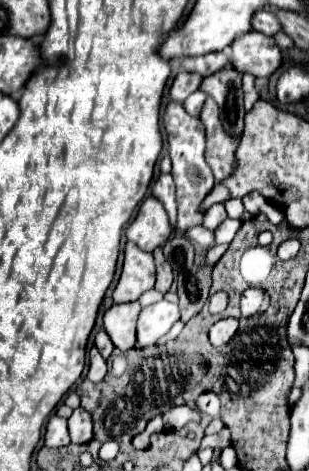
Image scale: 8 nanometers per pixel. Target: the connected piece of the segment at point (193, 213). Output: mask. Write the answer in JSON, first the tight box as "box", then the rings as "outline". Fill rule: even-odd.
{"box":[163,103,215,235],"outline":[[[169,103],[165,107],[165,115],[163,115],[163,125],[167,131],[167,143],[169,143],[169,157],[173,163],[173,179],[177,185],[177,235],[184,235],[187,227],[199,225],[201,223],[201,215],[197,213],[199,203],[205,199],[205,195],[213,189],[215,179],[211,169],[207,167],[205,159],[203,159],[203,151],[205,151],[205,131],[203,125],[199,121],[199,117],[191,117],[185,113],[181,103]]]}

